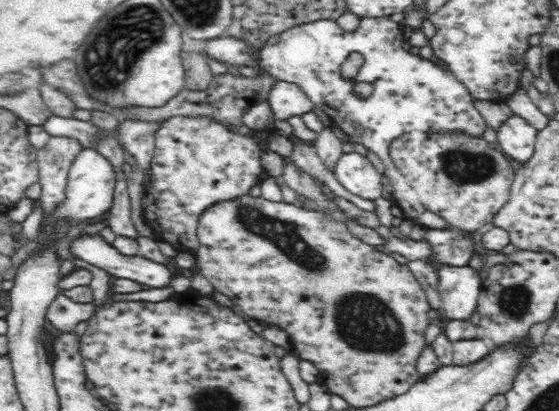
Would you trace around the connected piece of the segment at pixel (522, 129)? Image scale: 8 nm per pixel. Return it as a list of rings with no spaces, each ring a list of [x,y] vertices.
[[[512,113],[500,128],[497,128],[498,146],[510,158],[526,163],[533,155],[538,132],[539,130],[530,125],[526,119]]]

